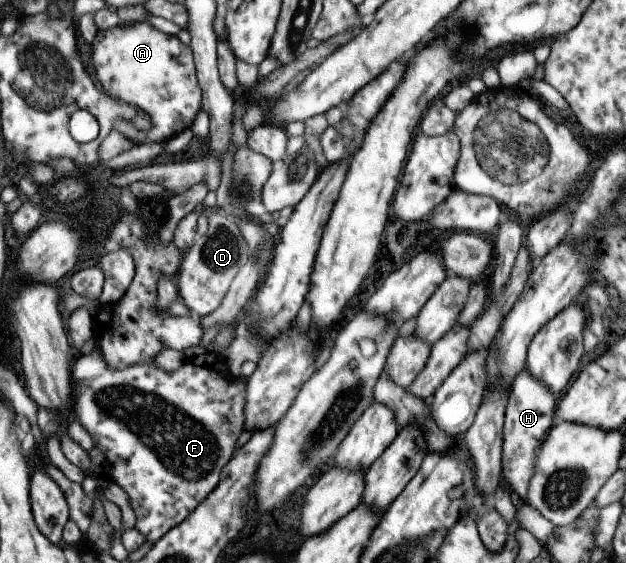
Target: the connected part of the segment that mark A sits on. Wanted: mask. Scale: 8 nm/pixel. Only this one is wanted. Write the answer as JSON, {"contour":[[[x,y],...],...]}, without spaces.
{"contour":[[[136,21],[130,25],[100,31],[92,45],[92,60],[95,71],[104,90],[113,96],[122,97],[125,102],[145,111],[151,117],[151,128],[140,129],[133,121],[117,119],[113,129],[122,132],[136,144],[148,142],[167,142],[173,136],[191,129],[203,108],[204,91],[195,68],[196,58],[191,44],[183,44],[179,36],[165,34],[150,24],[149,21]]]}

